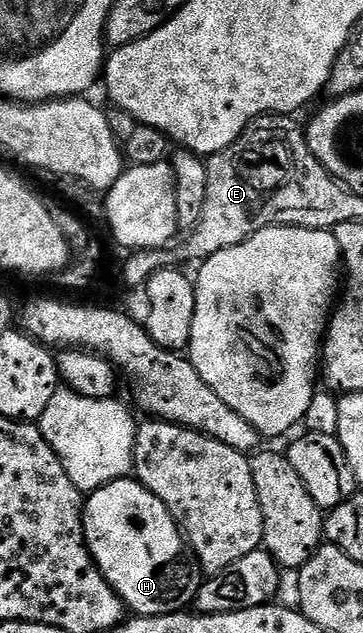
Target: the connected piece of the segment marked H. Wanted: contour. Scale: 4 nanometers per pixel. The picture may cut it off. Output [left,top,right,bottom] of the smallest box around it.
[83,479,201,617]

